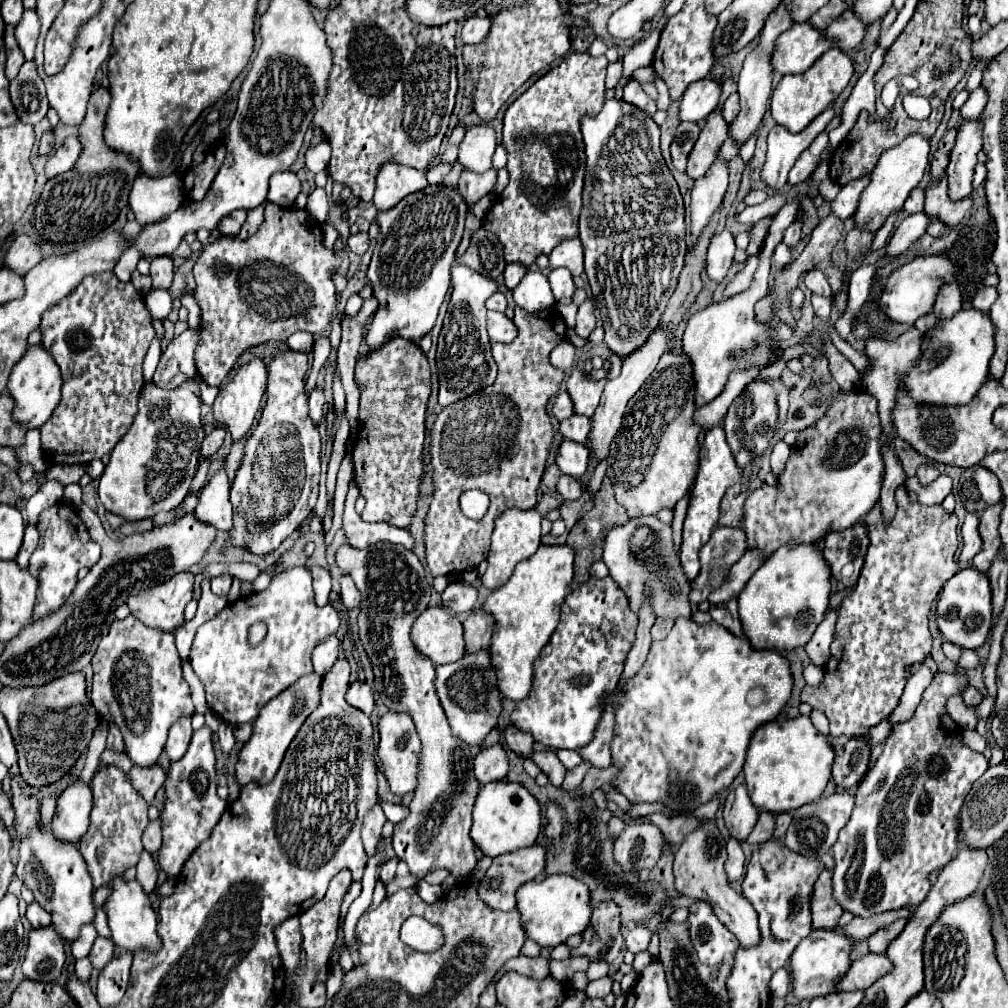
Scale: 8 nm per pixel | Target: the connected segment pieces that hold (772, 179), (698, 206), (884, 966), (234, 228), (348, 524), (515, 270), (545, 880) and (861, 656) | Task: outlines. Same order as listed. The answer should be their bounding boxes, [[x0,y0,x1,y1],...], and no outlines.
[[762,103,834,189],[690,151,728,241],[836,955,892,991],[220,209,246,235],[342,481,416,549],[504,263,528,289],[516,875,590,947],[800,485,958,737]]

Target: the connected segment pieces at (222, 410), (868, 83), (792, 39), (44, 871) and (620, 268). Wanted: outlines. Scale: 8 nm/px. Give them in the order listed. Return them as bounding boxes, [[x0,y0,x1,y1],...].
[[212,359,266,441],[828,47,886,147],[772,25,838,73],[10,777,94,941],[580,99,686,357]]

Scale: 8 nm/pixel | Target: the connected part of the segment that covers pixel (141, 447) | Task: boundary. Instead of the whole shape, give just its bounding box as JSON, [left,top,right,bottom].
[98,383,204,521]

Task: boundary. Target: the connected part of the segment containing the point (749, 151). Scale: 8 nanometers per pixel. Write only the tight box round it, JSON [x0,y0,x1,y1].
[739,119,765,164]

